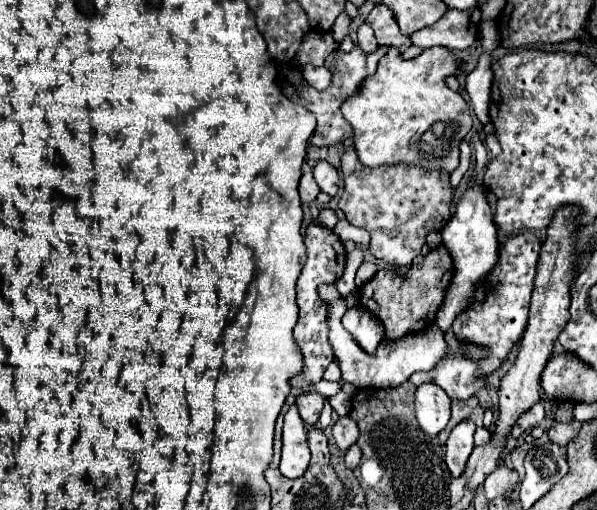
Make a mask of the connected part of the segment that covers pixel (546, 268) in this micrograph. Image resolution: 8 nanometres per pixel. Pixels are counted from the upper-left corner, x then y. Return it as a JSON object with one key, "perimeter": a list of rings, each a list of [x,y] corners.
{"perimeter":[[[560,208],[548,226],[548,238],[542,244],[536,280],[534,280],[534,292],[532,292],[532,304],[530,304],[530,318],[524,332],[524,338],[520,342],[520,352],[514,362],[514,366],[506,372],[506,376],[500,382],[500,416],[496,422],[496,434],[492,436],[492,442],[486,446],[476,446],[472,456],[468,458],[468,464],[464,468],[466,486],[476,490],[486,476],[496,468],[496,460],[502,456],[504,450],[504,438],[510,432],[512,424],[520,416],[520,412],[530,410],[540,400],[540,374],[548,362],[548,356],[552,354],[552,344],[570,320],[570,284],[574,280],[574,268],[578,264],[578,256],[574,254],[574,208]]]}

